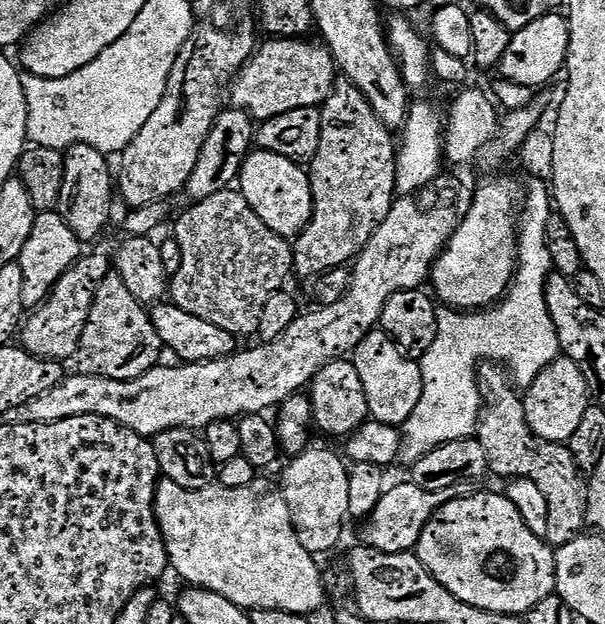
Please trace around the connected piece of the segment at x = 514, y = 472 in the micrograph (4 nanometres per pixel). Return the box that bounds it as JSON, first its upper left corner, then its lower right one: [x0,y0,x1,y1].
[478,370,588,546]

